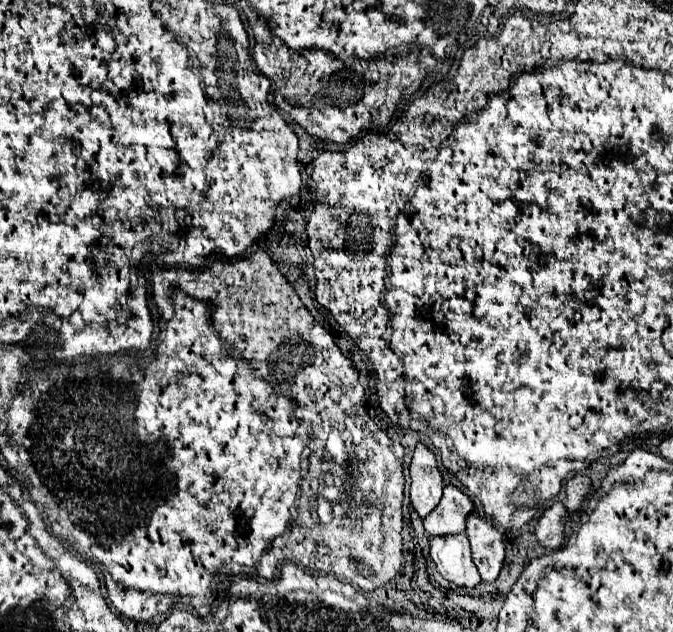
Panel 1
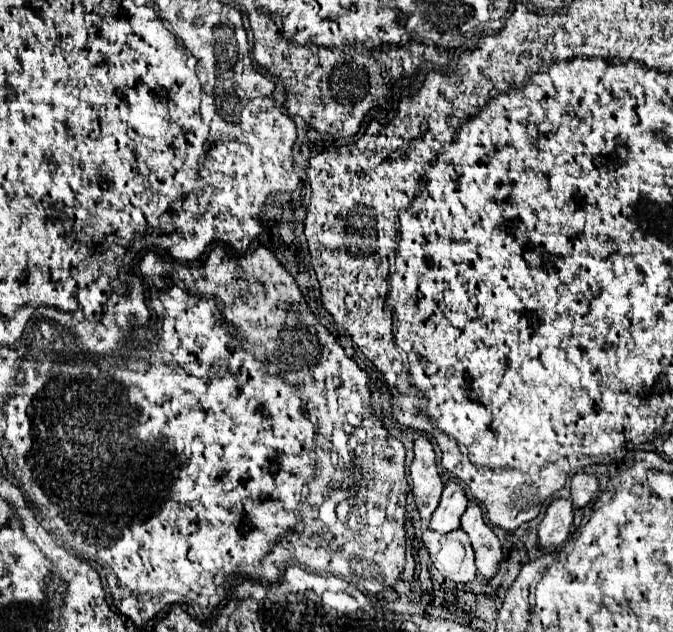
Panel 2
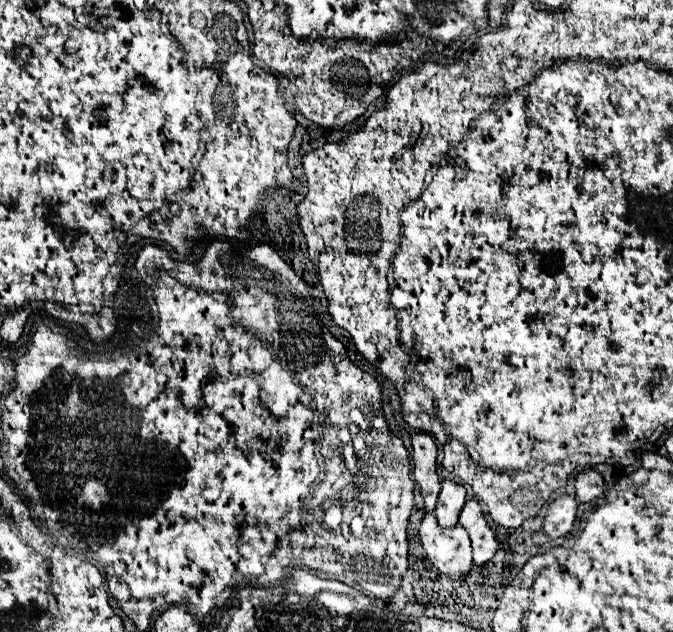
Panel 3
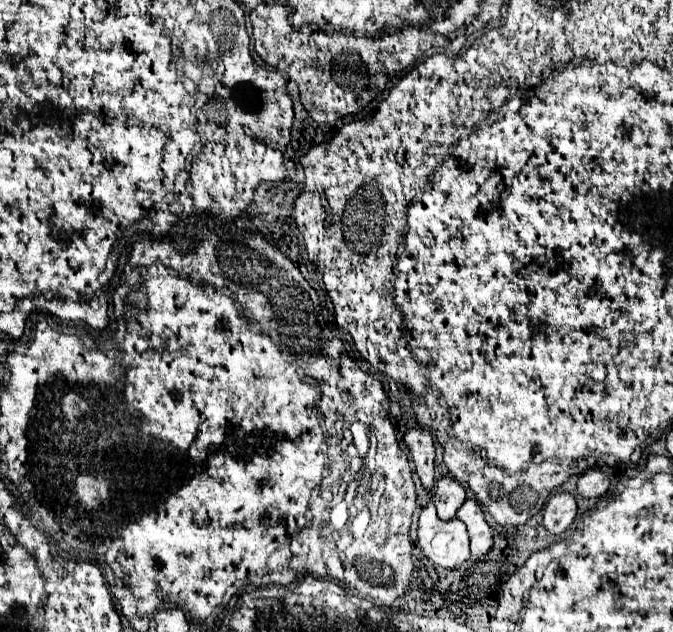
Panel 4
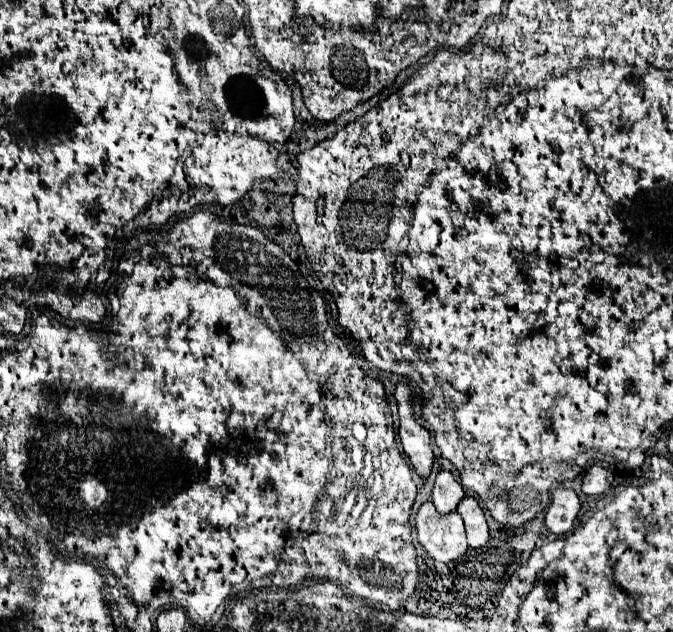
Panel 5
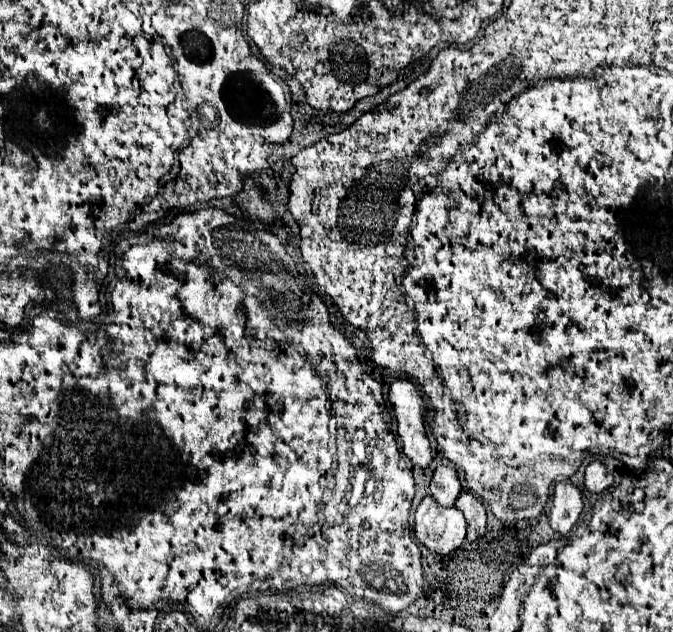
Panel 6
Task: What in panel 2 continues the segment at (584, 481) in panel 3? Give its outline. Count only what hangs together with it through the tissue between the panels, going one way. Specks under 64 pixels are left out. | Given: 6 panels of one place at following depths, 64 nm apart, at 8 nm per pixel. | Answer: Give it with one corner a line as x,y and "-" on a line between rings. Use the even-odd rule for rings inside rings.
586,472
576,474
572,478
572,504
574,504
574,508
582,508
590,500
594,500
598,490
600,490
600,482
594,474
586,474

